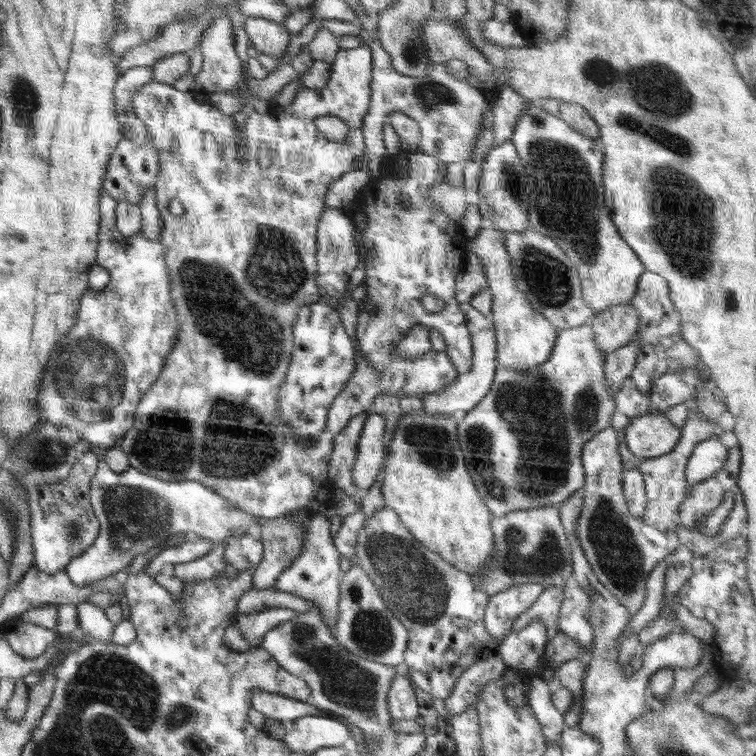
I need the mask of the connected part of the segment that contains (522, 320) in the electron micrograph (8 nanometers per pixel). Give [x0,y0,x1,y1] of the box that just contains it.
[468,227,557,370]

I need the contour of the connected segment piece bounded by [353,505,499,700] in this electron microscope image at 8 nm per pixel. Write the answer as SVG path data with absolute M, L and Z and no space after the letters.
M384 505L363 524L357 534L353 560L374 583L388 610L406 627L409 637L403 662L409 668L409 679L420 690L445 700L452 694L462 672L476 662L498 654L499 644L490 636L484 622L488 596L479 587L477 579L427 549L400 521L394 510Z

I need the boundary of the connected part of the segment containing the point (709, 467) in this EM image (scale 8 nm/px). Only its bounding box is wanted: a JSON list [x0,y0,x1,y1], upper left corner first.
[685,436,729,486]

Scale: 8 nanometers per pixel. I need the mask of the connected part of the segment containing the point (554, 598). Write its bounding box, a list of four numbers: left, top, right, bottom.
[512,586,564,644]

